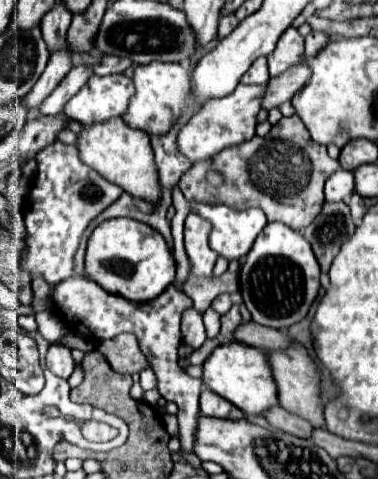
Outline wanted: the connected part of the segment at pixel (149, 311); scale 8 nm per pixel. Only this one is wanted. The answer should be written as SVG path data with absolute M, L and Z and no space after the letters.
M73 275L63 285L57 285L53 289L55 303L59 311L63 313L69 327L73 327L79 333L85 333L97 341L111 339L119 333L133 333L139 339L139 347L147 361L151 363L151 369L157 375L157 389L167 401L175 401L179 405L177 419L179 419L179 439L181 447L185 451L193 451L193 433L197 429L197 415L199 415L199 393L201 393L201 379L193 379L187 373L181 371L177 365L178 347L181 343L181 315L185 309L193 307L191 297L187 297L177 285L169 285L165 293L159 297L147 301L147 303L133 303L119 295L107 293L101 289L95 281L89 277Z

